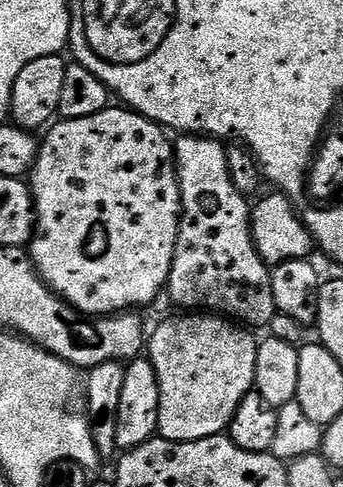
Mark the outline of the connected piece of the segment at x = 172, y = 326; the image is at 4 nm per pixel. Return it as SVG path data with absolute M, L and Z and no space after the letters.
M202 314L174 315L178 316L164 321L148 336L148 358L156 370L160 386L157 435L161 439L176 442L192 442L200 438L223 435L236 414L236 406L240 406L242 399L254 387L259 341L253 340L245 327L222 318L207 318Z

